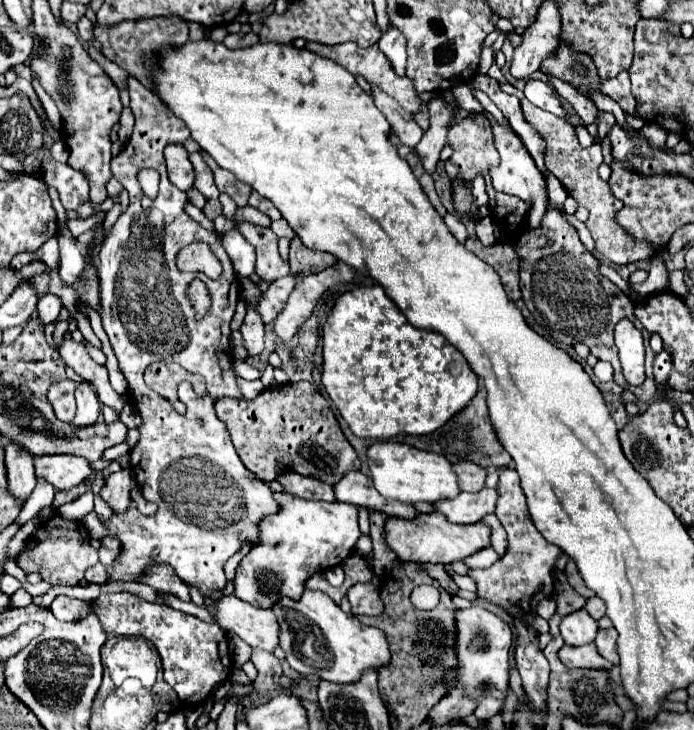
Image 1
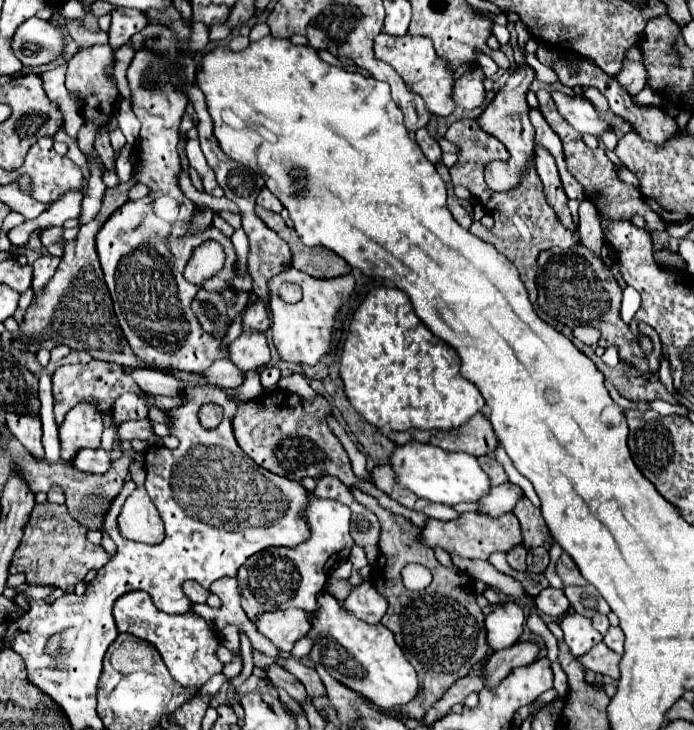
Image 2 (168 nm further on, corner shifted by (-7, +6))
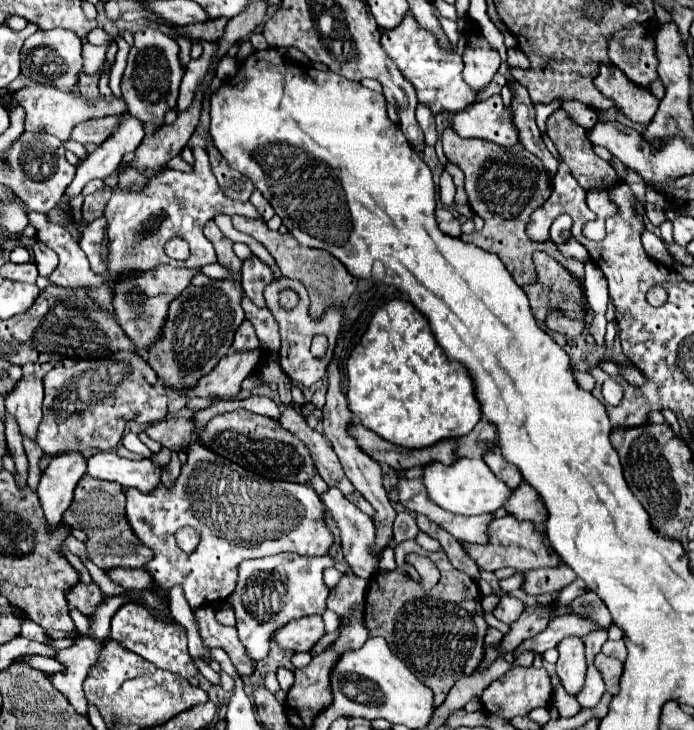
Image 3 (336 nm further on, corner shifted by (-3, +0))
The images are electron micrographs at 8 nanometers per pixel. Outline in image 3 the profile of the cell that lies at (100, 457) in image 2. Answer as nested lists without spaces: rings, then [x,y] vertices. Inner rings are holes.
[[[110,451],[92,455],[86,473],[94,479],[116,481],[124,489],[136,487],[140,491],[152,491],[152,487],[156,487],[156,483],[160,481],[160,469],[154,467],[150,459],[128,461]]]

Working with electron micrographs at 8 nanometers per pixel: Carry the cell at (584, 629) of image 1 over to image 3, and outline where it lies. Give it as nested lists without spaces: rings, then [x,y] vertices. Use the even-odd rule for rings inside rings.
[[[576,635],[564,637],[564,641],[558,645],[558,653],[560,653],[560,659],[556,663],[556,673],[564,689],[570,695],[576,695],[584,685],[586,667],[588,667],[586,655],[584,655],[584,641]]]

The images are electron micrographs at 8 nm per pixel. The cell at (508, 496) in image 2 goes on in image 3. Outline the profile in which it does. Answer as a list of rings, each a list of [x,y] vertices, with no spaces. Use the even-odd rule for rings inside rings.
[[[522,483],[516,491],[512,491],[512,495],[504,501],[504,511],[516,519],[528,519],[536,525],[546,521],[546,511],[542,509],[540,497],[528,483]]]

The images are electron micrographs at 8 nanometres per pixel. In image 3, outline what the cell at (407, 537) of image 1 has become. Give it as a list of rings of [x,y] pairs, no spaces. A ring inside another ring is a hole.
[[[510,515],[492,519],[488,525],[488,543],[476,545],[476,543],[462,543],[466,555],[484,571],[496,571],[500,567],[514,567],[516,571],[530,571],[538,567],[556,567],[560,563],[556,553],[550,553],[548,547],[542,543],[540,531],[530,521],[518,521]]]

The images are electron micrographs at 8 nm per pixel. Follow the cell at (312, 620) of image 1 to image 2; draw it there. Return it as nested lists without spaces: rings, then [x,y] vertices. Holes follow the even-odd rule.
[[[328,593],[318,595],[320,611],[312,615],[312,629],[308,637],[314,641],[314,649],[308,655],[312,663],[320,663],[342,685],[366,697],[370,703],[382,709],[402,707],[418,695],[418,679],[412,665],[406,661],[402,649],[396,645],[392,631],[382,623],[368,625],[344,611],[342,605]]]

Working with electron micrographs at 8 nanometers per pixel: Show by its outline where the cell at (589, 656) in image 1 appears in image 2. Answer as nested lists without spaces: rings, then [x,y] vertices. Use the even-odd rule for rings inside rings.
[[[598,643],[592,647],[590,653],[586,653],[584,657],[580,657],[578,661],[586,667],[586,669],[592,669],[600,675],[606,675],[610,679],[618,679],[618,663],[620,663],[620,657],[618,653],[612,653],[612,649],[608,649],[604,643]]]

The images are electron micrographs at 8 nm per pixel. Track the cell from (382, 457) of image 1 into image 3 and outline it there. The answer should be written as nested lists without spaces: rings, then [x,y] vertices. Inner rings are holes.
[[[458,459],[452,465],[442,465],[438,461],[426,463],[422,467],[422,481],[428,491],[428,497],[442,509],[460,513],[460,515],[484,515],[502,507],[504,499],[512,493],[512,489],[504,487],[500,479],[488,469],[482,459]]]

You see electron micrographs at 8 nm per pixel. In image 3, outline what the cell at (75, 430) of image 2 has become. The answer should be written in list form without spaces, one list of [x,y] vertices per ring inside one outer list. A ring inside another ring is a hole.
[[[68,449],[56,455],[42,473],[36,493],[50,527],[60,525],[62,511],[70,507],[74,487],[84,477],[84,473],[86,459],[80,449]]]

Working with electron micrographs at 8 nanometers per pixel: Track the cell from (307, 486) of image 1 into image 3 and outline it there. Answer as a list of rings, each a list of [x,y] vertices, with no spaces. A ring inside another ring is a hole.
[[[330,487],[326,493],[320,495],[326,511],[330,511],[330,515],[334,517],[336,525],[338,525],[338,531],[340,531],[340,541],[342,541],[342,551],[344,551],[344,557],[348,561],[348,565],[354,569],[354,573],[362,579],[370,579],[376,571],[378,571],[378,563],[382,559],[382,555],[374,555],[370,553],[370,545],[376,541],[376,529],[374,529],[374,523],[368,515],[364,515],[354,503],[350,503],[340,489],[336,487]]]

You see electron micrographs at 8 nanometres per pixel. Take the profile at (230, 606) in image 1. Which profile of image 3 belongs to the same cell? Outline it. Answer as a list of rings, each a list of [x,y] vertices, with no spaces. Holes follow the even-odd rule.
[[[310,615],[310,617],[300,617],[300,619],[288,621],[284,627],[280,627],[274,633],[272,639],[282,649],[290,649],[290,651],[298,653],[298,651],[310,651],[322,635],[324,635],[322,617]]]

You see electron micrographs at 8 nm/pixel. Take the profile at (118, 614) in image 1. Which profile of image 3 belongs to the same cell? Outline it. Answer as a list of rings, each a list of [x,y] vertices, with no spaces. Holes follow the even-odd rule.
[[[124,603],[124,607],[120,607],[114,613],[110,637],[116,639],[122,647],[126,647],[126,649],[138,653],[140,657],[144,657],[146,661],[154,663],[156,667],[172,671],[172,673],[180,675],[182,679],[192,679],[192,677],[198,675],[198,667],[188,653],[186,629],[180,623],[166,625],[166,623],[152,619],[152,615],[138,603]]]

